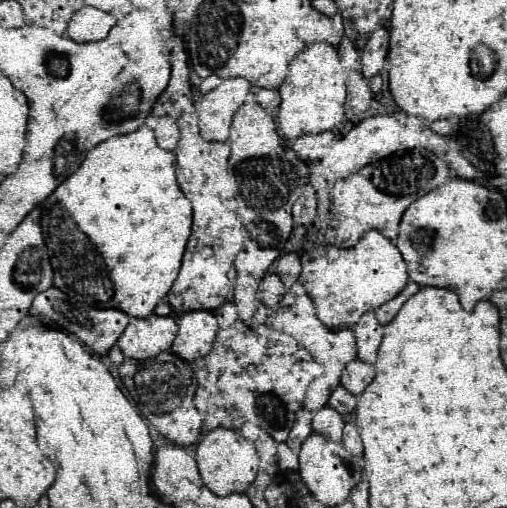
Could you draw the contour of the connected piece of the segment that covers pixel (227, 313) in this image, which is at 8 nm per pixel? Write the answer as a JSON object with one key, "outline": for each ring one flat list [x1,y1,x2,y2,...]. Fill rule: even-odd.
{"outline":[[223,303,217,313,219,313,219,325,221,327,229,327,233,321,237,321,237,311,235,311,233,303]]}

